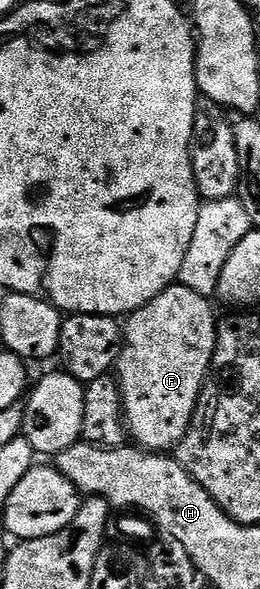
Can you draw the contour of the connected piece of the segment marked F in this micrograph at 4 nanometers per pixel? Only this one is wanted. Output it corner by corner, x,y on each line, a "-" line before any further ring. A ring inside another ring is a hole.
174,283
162,291
150,303
127,318
124,330
124,345
114,366
114,377
120,387
120,399
124,410
124,423
137,446
149,451
172,451
180,444
192,422
212,356
216,350
216,326
218,317
212,314
213,302
190,291
190,287

